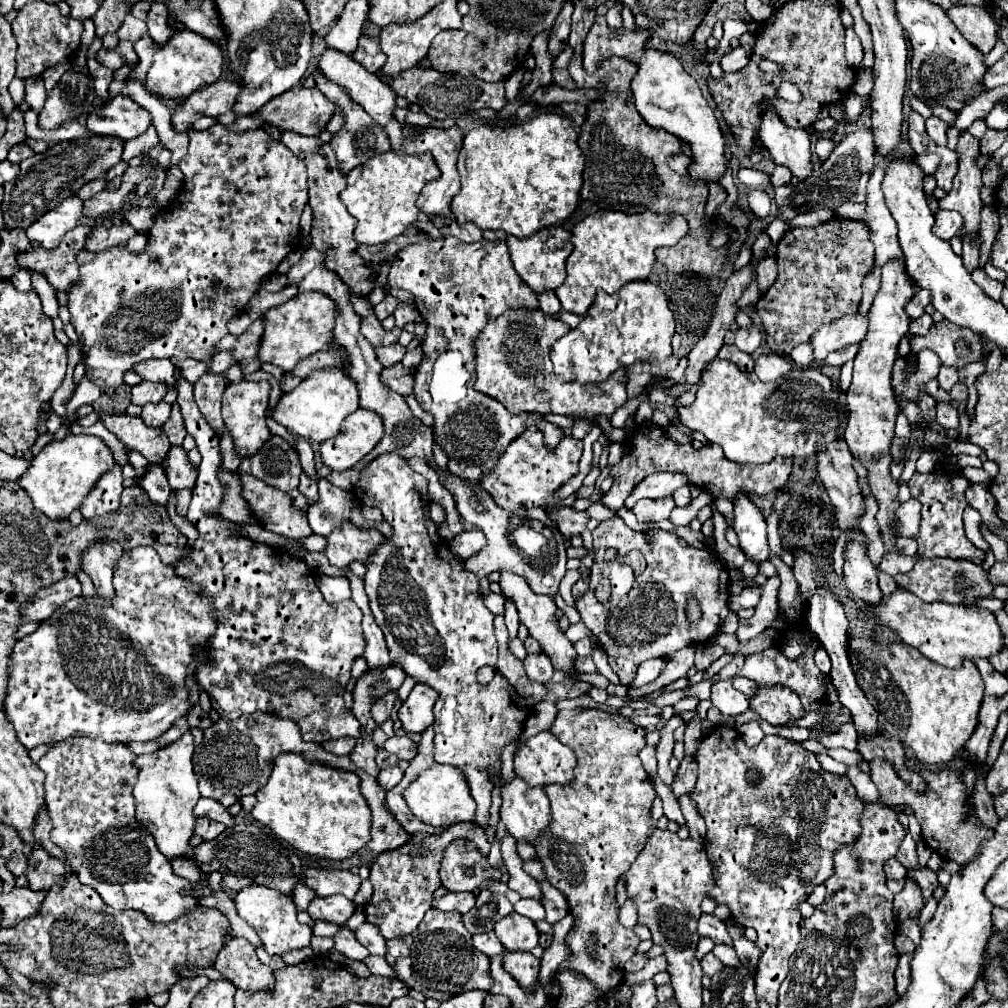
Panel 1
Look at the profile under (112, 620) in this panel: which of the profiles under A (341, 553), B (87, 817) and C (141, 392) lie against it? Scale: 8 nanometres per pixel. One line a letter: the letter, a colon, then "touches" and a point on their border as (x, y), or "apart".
A: apart
B: touches (91, 738)
C: apart

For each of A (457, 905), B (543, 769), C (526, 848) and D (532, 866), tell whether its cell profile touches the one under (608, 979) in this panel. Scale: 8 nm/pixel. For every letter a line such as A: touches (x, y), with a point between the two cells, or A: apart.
A: apart
B: touches (573, 753)
C: touches (535, 850)
D: touches (542, 868)

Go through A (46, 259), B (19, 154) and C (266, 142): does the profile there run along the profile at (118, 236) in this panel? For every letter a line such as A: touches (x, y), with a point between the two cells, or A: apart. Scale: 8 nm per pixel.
A: touches (88, 237)
B: apart
C: touches (106, 249)

